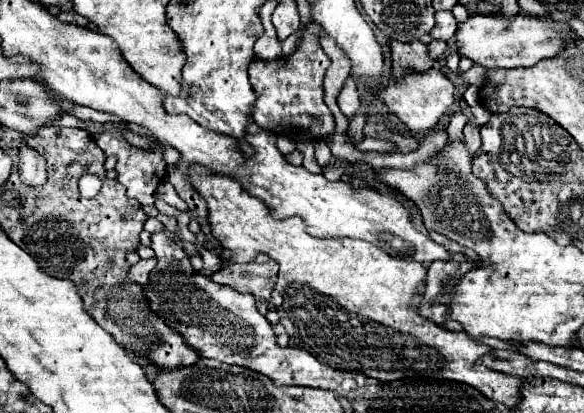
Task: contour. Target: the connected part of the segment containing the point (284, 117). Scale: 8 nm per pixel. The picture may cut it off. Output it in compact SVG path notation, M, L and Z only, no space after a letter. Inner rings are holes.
M313 23L301 29L303 41L295 53L289 57L279 57L273 61L253 59L249 65L249 79L255 89L257 101L253 105L251 117L255 123L275 135L285 135L295 141L315 141L327 139L335 133L335 119L323 101L323 75L329 67L329 57L319 45L319 25Z

